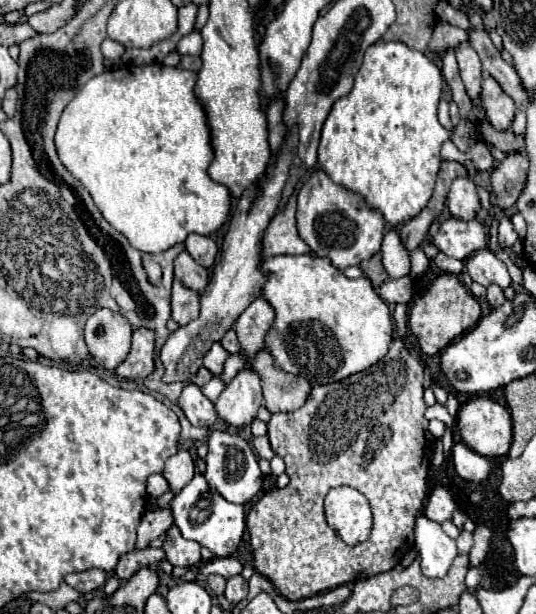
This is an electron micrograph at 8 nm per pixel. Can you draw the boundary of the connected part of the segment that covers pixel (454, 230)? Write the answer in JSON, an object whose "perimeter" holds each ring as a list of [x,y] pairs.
{"perimeter":[[[448,218],[442,222],[440,232],[434,238],[434,246],[450,258],[466,260],[476,250],[486,248],[488,244],[488,228],[482,220],[460,220]]]}

